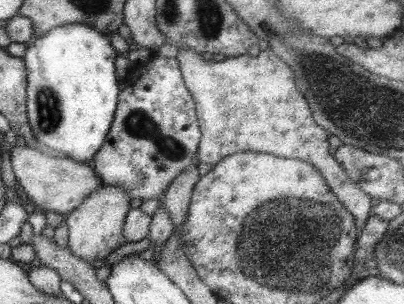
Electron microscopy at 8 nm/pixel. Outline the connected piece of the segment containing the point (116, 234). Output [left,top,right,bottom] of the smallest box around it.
[65,182,130,263]

